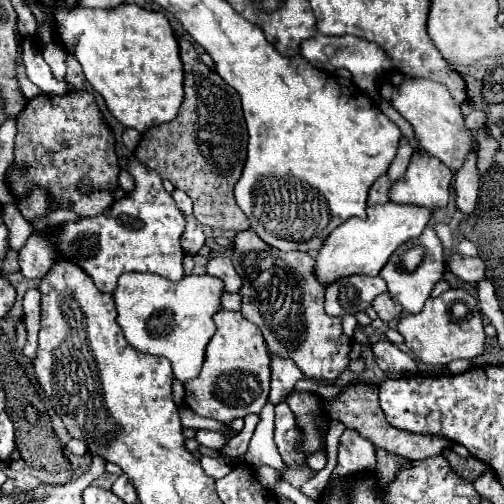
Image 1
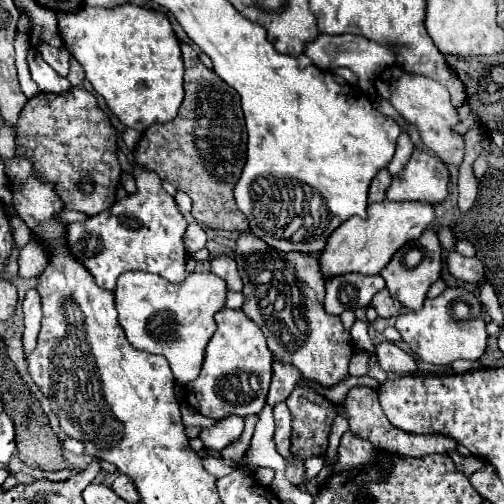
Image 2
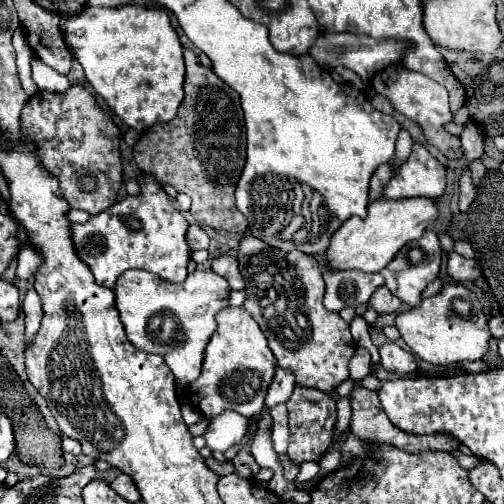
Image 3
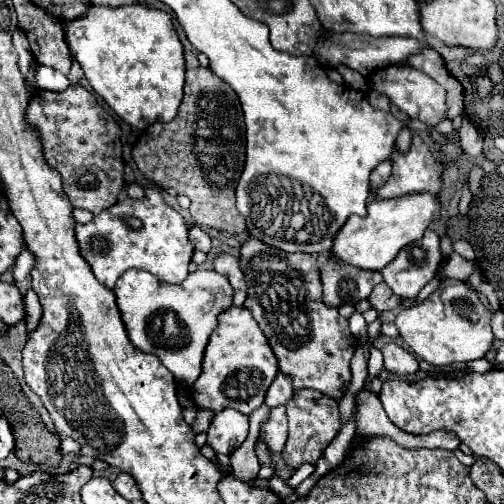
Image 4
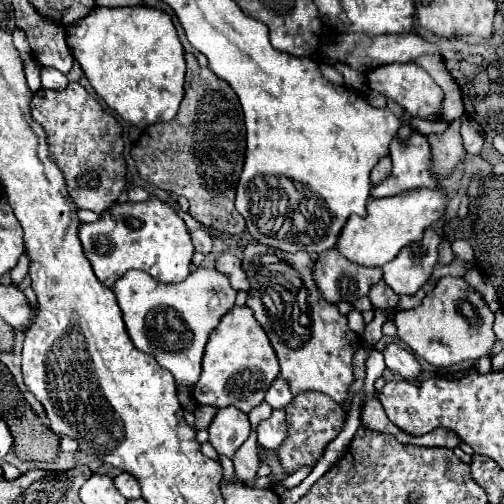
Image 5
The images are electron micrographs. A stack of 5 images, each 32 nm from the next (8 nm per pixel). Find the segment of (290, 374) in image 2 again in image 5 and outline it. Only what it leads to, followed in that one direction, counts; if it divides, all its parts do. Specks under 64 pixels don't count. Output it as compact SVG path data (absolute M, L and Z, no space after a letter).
M278 376L276 380L274 380L274 384L268 388L268 392L266 392L266 402L272 406L272 408L284 408L288 402L292 400L292 392L290 392L290 388L288 388L288 382L282 378L282 376Z

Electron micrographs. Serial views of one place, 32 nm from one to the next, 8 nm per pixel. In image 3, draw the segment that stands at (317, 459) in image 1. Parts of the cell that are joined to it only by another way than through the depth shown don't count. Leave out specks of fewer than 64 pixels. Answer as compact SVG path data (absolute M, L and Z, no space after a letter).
M310 460L310 462L304 462L302 468L300 468L300 474L296 478L296 482L304 484L304 482L310 482L316 474L320 472L320 462L318 460Z

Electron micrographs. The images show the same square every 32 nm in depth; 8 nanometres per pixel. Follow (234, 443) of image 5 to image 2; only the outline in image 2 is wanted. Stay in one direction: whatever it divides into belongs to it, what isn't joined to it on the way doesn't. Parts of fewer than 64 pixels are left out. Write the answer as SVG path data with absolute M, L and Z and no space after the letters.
M230 416L228 420L218 422L214 428L202 430L198 438L204 442L204 448L220 452L220 450L226 448L230 442L234 442L234 440L242 434L242 430L244 430L244 418L240 418L240 416Z

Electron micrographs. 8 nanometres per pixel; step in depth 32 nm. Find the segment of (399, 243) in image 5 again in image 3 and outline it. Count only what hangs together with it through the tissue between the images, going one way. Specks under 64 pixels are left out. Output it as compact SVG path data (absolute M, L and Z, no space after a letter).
M376 200L368 204L366 218L352 216L348 218L330 238L326 250L326 268L332 270L362 270L362 272L380 272L396 252L422 236L430 222L438 216L436 204L432 200Z

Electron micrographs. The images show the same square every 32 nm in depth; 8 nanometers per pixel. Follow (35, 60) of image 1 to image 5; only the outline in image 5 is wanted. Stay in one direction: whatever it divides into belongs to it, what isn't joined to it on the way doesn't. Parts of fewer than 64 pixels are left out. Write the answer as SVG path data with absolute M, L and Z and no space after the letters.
M40 68L40 82L42 88L50 90L64 90L68 86L68 78L54 68Z

